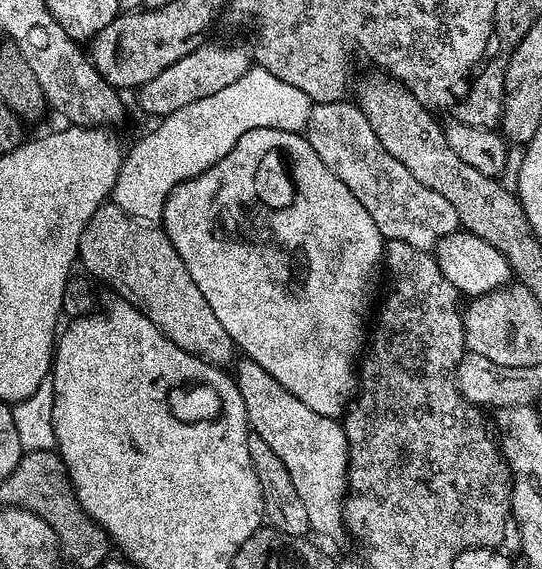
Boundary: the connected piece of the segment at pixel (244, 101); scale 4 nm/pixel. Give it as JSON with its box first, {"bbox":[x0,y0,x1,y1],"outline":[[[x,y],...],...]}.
{"bbox":[111,67,311,223],"outline":[[[250,67],[235,83],[228,84],[223,91],[210,95],[205,99],[198,99],[190,106],[182,107],[174,114],[168,114],[156,122],[157,130],[141,137],[133,145],[133,150],[124,154],[121,170],[115,179],[115,187],[111,194],[112,204],[118,205],[127,215],[136,217],[139,221],[146,223],[160,222],[165,207],[167,195],[179,183],[190,181],[203,171],[207,171],[219,159],[232,151],[235,143],[247,131],[252,129],[278,129],[279,131],[291,131],[301,133],[309,123],[309,111],[311,102],[299,87],[291,87],[291,83],[283,83],[283,79],[275,79],[271,71],[260,67]]]}

